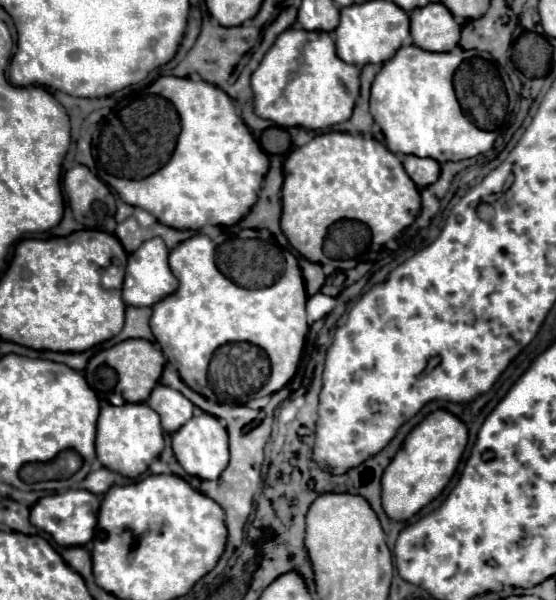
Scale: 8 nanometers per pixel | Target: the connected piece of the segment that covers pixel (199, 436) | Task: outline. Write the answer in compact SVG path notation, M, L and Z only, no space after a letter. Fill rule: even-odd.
M196 408L194 416L178 432L172 434L172 450L180 466L186 470L186 474L198 476L200 480L218 480L218 476L228 464L226 428L220 424L218 418Z

